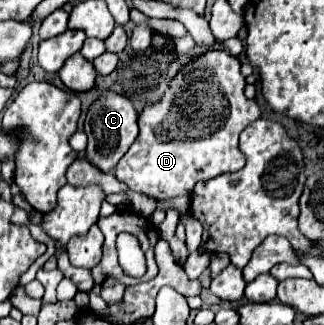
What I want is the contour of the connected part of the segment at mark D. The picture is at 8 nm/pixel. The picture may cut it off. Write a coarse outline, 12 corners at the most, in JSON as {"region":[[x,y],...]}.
{"region":[[208,47],[144,107],[116,177],[166,201],[240,171],[260,119]]}

